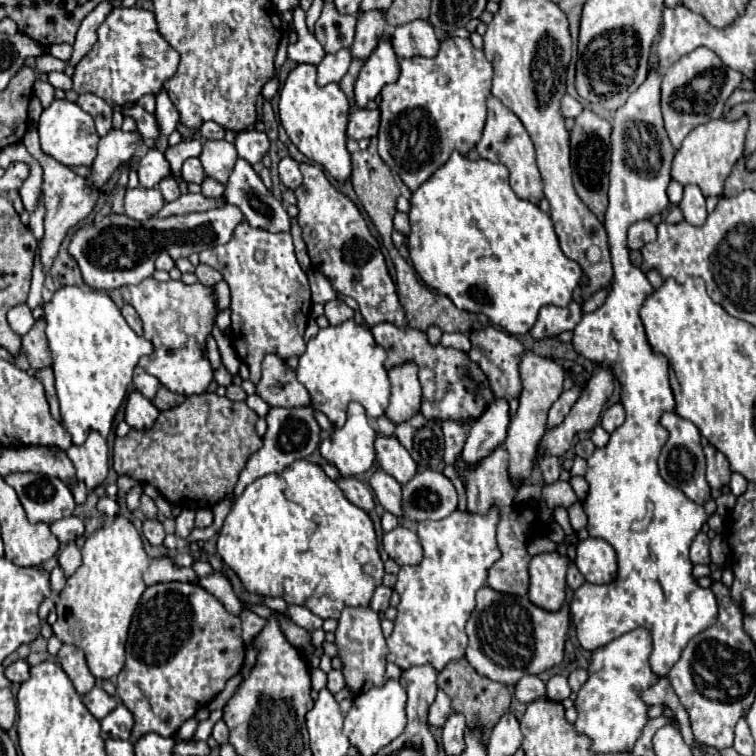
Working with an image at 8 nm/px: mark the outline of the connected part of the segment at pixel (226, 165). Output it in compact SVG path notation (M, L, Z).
M207 140L203 144L203 152L199 156L205 176L227 184L227 178L235 166L237 160L237 150L235 144L229 144L227 140Z

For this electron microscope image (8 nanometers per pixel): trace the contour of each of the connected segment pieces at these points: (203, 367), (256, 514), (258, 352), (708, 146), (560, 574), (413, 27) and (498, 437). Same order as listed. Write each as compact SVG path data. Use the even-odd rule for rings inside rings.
M147 278L137 286L123 286L121 296L137 310L143 322L143 334L155 348L153 354L139 360L139 366L153 374L171 392L185 396L203 394L213 382L213 368L207 360L205 346L217 316L215 288L199 282L183 284L181 280L157 282L155 278Z
M295 460L281 474L261 476L245 488L223 522L217 552L249 592L279 596L287 604L309 608L323 620L337 620L345 606L367 606L385 574L369 514L351 504L321 466L307 460Z
M245 220L237 228L237 236L223 246L203 250L199 254L203 264L217 268L231 288L231 344L237 356L249 366L251 382L257 384L261 376L261 362L267 354L275 354L283 360L301 356L305 352L303 332L311 314L311 290L307 274L301 270L293 240L289 232L267 232L263 228L251 228ZM255 252L263 252L263 260L255 258Z
M741 116L739 120L717 118L697 126L687 134L683 146L675 154L671 166L671 178L677 180L679 184L697 184L705 196L719 196L733 166L743 158L747 128L749 128L747 116Z
M541 552L529 562L529 600L543 610L559 610L565 602L565 572L569 556L553 552Z
M413 20L409 24L397 26L391 34L391 44L399 58L411 58L411 56L431 58L439 50L435 30L425 20Z
M493 398L487 412L483 412L483 416L479 416L479 420L475 420L469 428L467 442L463 446L463 460L475 464L501 446L507 436L509 420L509 402L503 398Z

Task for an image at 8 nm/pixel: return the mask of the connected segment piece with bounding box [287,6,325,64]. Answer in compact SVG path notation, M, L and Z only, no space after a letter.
M299 6L293 8L293 28L297 30L299 40L289 46L287 56L293 62L297 62L297 64L303 64L303 62L307 62L307 64L319 64L323 60L323 56L325 56L323 46L319 44L319 40L315 40L313 32L307 28L307 24L305 24L305 12Z

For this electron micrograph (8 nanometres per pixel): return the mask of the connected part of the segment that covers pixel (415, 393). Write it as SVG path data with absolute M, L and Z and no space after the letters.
M413 360L393 366L389 370L391 398L389 398L389 408L385 414L395 424L407 422L421 406L421 384L419 384L417 372L419 368Z

